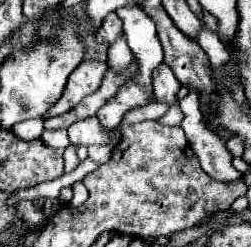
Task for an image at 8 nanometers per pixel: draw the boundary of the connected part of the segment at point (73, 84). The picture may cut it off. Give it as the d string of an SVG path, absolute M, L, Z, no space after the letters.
M86 60L82 62L82 66L78 66L70 78L68 78L68 84L62 92L62 98L46 112L46 118L52 118L52 116L60 116L68 110L72 110L74 106L80 104L80 100L92 92L98 90L100 82L102 82L102 76L106 72L106 62L100 62L100 60Z

